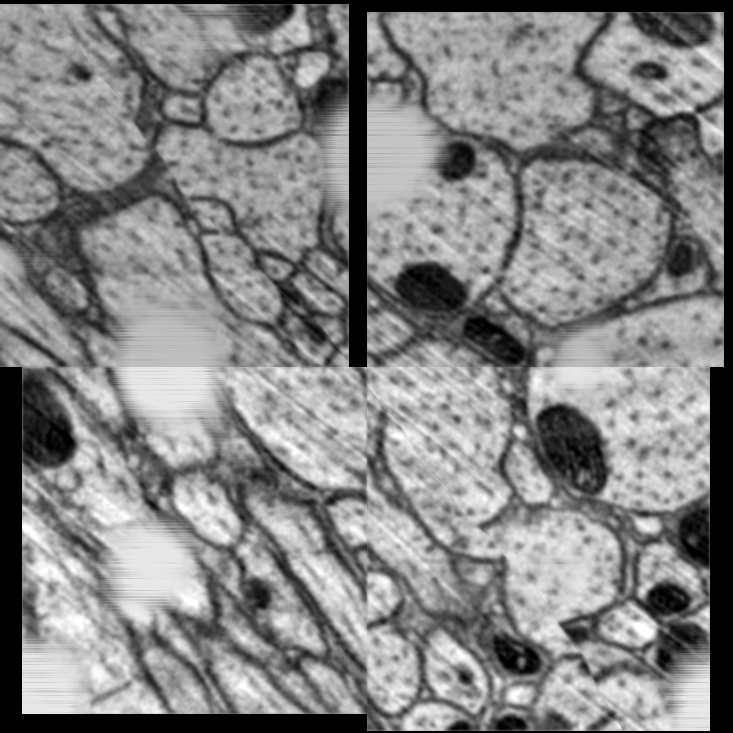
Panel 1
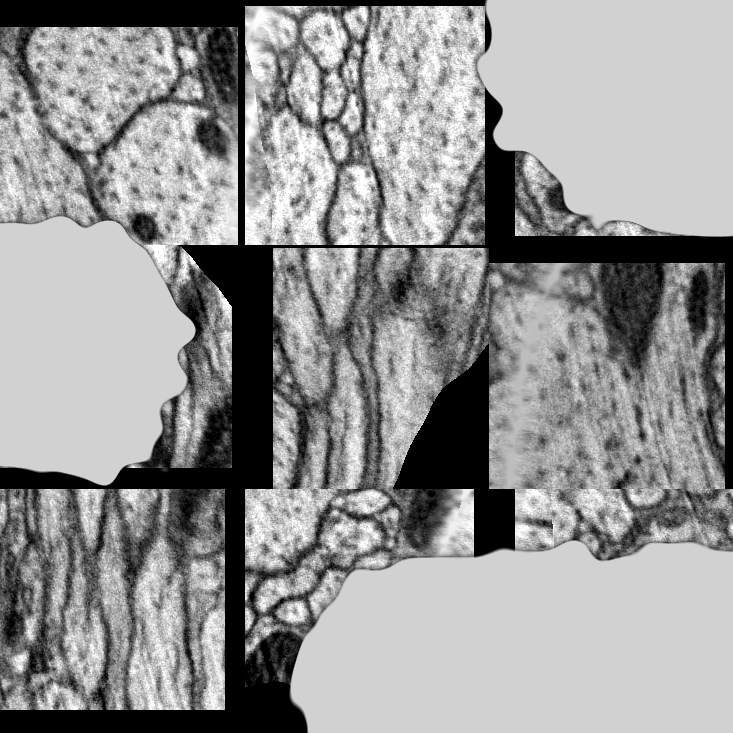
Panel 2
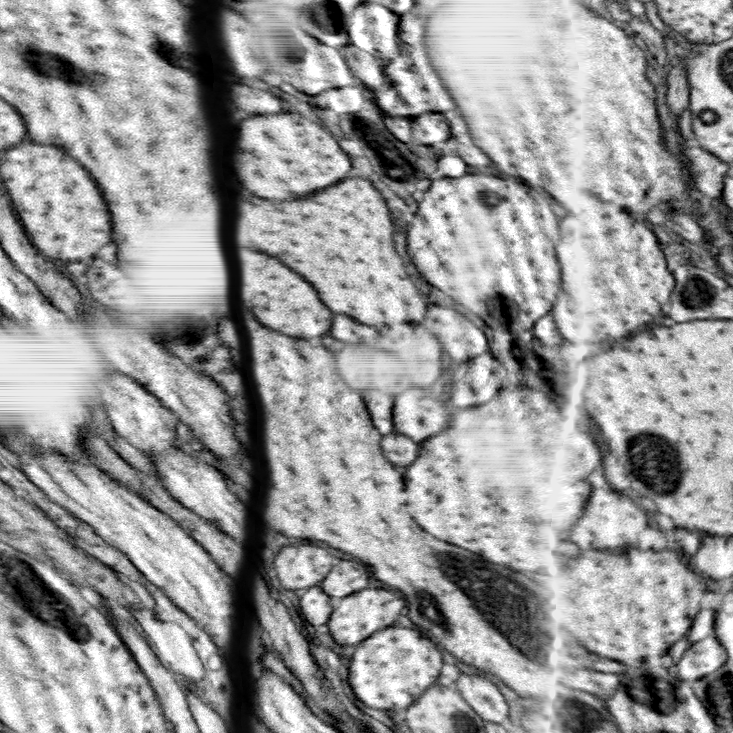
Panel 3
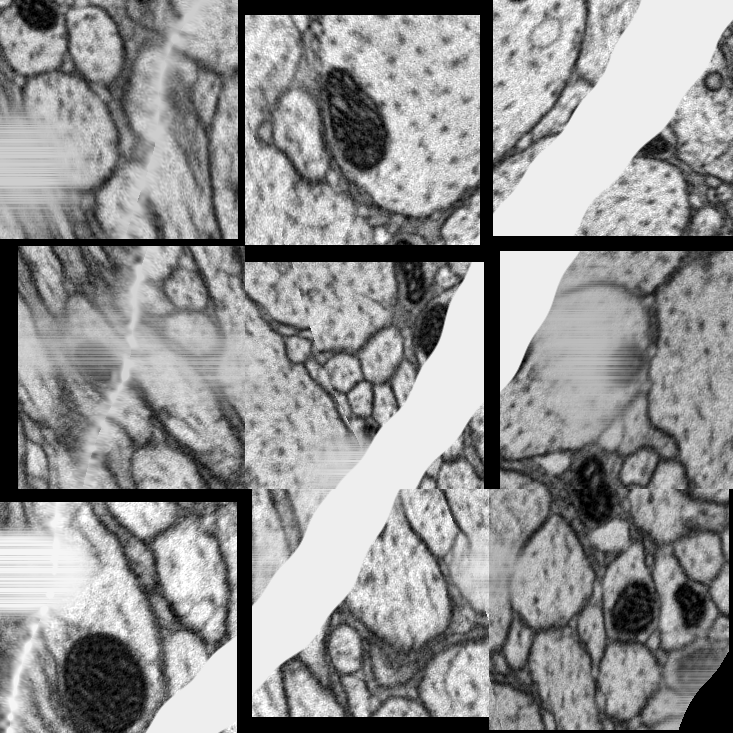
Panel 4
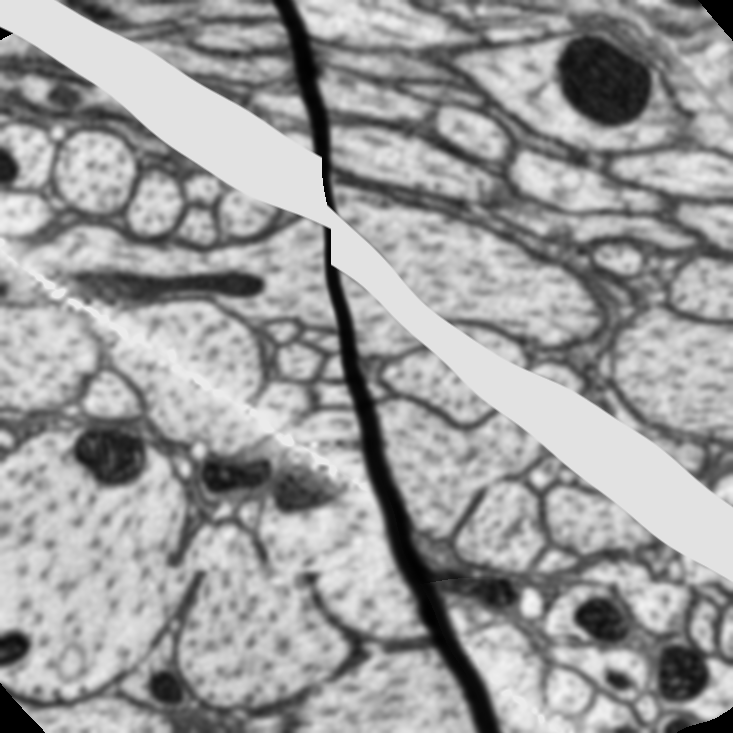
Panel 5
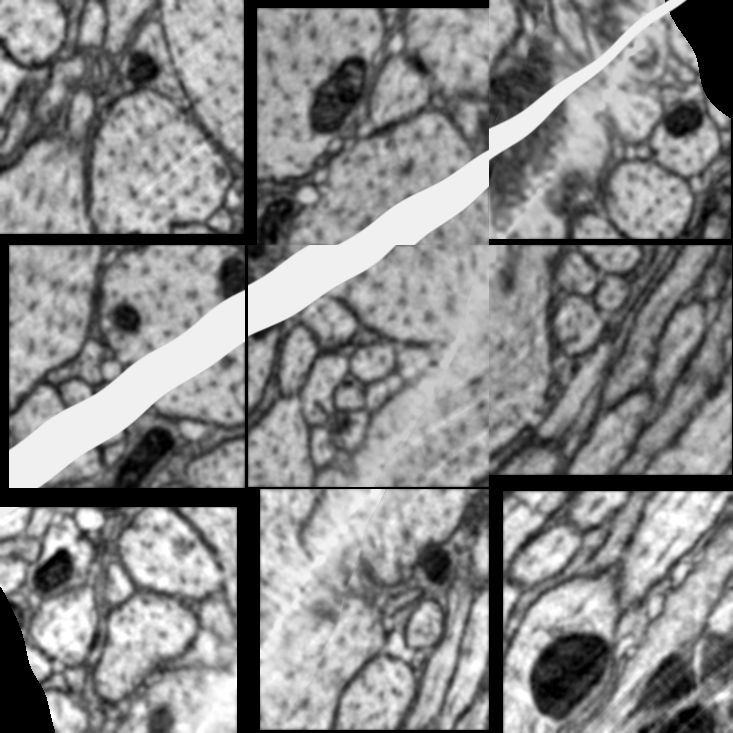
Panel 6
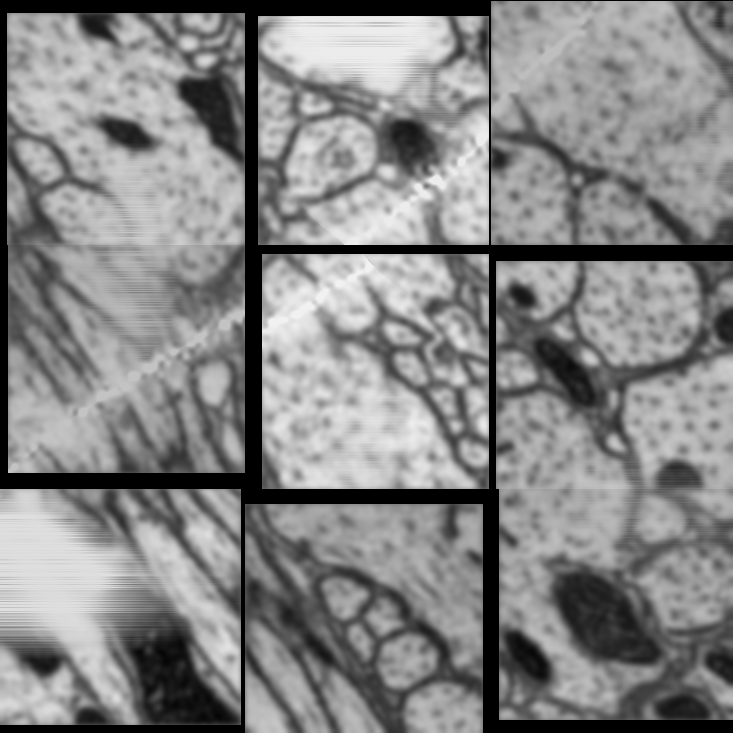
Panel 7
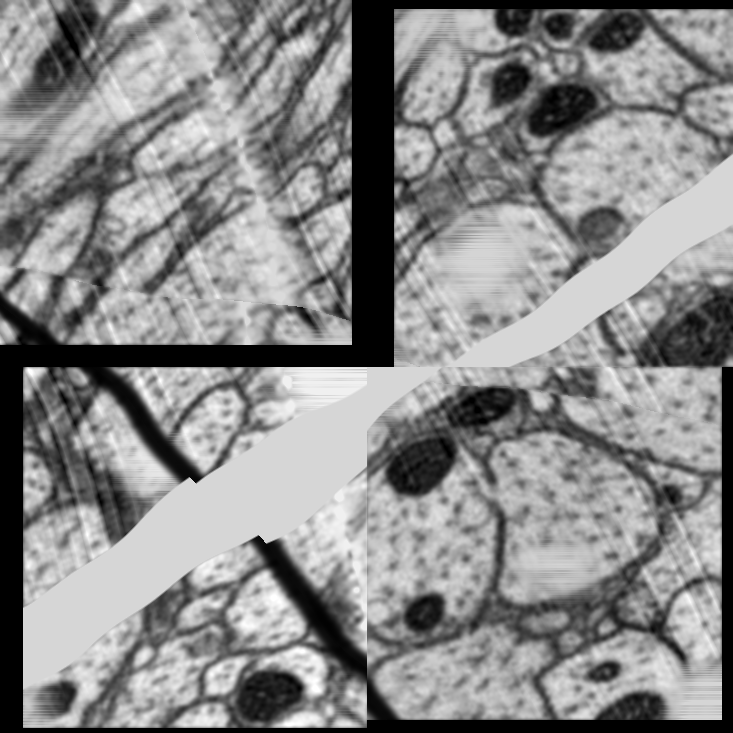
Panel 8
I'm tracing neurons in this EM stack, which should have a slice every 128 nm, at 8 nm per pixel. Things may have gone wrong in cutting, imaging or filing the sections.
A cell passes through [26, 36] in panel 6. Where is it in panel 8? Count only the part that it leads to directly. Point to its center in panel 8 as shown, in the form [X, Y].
[697, 622]

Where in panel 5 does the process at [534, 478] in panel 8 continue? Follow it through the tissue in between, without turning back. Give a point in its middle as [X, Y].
[243, 636]

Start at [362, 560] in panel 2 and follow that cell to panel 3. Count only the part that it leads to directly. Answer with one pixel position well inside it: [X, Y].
[367, 68]

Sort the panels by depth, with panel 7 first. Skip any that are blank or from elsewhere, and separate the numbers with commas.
7, 2, 3, 6, 5, 4, 1, 8

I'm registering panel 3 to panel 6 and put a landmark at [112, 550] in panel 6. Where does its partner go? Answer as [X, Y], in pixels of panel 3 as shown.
[287, 102]

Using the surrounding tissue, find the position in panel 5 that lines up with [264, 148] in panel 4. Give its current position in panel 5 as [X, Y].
[125, 362]

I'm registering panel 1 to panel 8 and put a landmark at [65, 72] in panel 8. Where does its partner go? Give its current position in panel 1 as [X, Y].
[101, 590]

